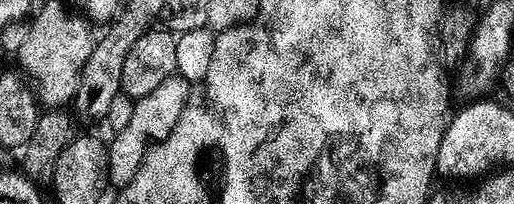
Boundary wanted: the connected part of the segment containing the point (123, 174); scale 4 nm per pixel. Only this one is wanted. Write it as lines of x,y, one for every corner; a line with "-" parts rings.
169,76
158,89
153,90
143,98
136,100
134,113
128,125
116,132
113,141
107,144
109,149
109,183
113,186
124,186
135,178
139,166
151,147
151,142
166,140
175,130
175,124
183,114
191,95
191,85
182,76

